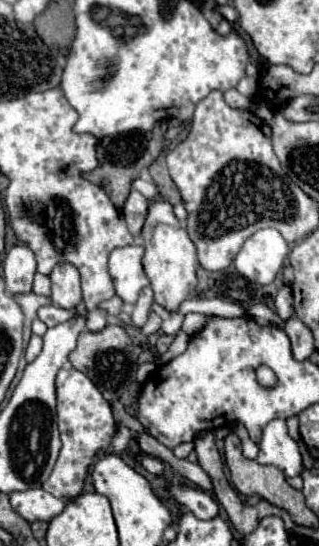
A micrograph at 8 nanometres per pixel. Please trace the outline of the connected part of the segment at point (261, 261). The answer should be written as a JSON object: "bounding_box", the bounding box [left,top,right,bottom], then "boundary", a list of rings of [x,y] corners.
{"bounding_box":[235,228,289,284],"boundary":[[[263,228],[249,236],[235,258],[235,268],[241,276],[257,284],[271,284],[281,270],[289,246],[279,230]]]}

